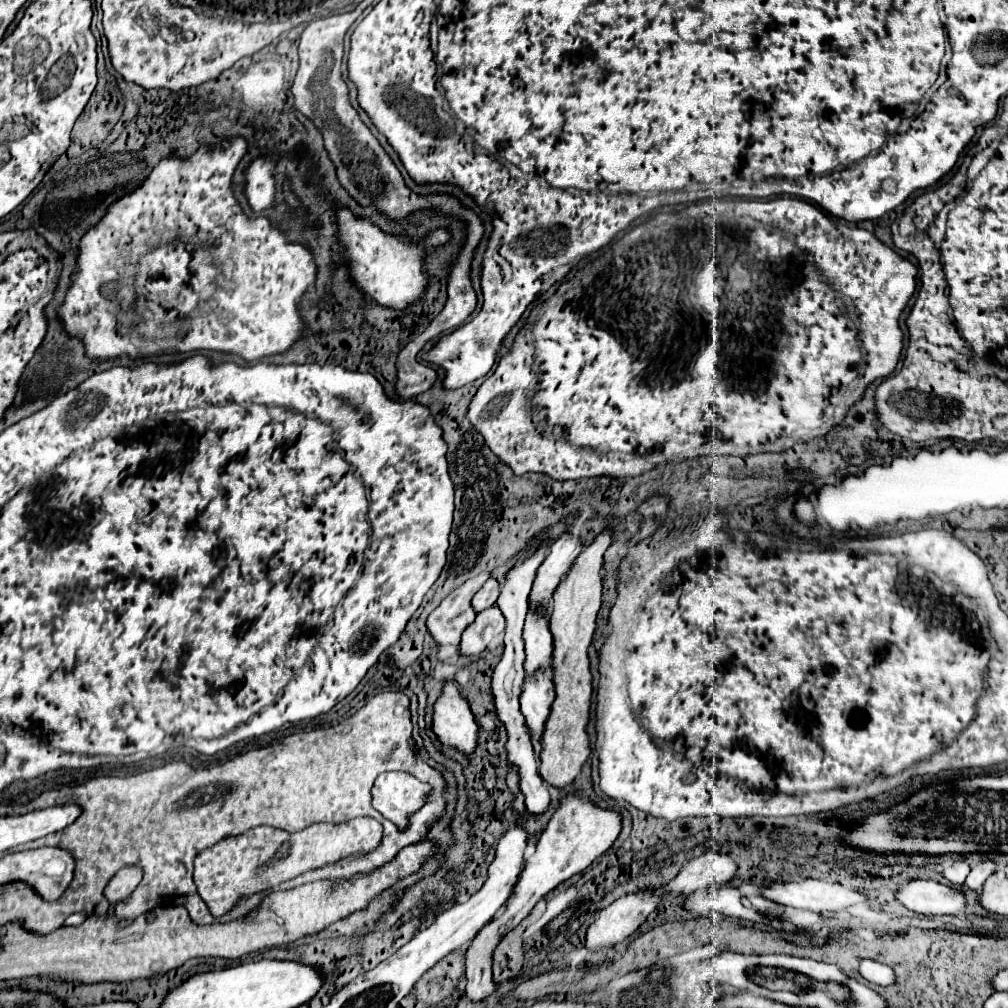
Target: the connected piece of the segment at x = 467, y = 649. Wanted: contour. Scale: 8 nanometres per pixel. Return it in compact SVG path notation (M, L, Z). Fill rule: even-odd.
M498 607L484 609L476 621L466 627L460 641L460 655L478 657L504 631L504 615Z

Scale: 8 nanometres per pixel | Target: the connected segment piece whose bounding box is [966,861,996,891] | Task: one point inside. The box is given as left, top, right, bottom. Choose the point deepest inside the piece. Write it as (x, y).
(979, 874)

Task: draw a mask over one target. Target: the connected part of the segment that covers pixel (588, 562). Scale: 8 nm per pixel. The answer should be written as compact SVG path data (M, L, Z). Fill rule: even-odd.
M612 531L600 533L592 545L582 549L574 567L554 593L554 607L550 615L550 631L554 635L552 653L552 681L556 687L556 699L546 719L540 737L540 777L552 787L564 787L574 781L584 761L590 755L590 743L586 733L590 697L592 697L592 675L588 663L588 647L596 629L596 615L602 605L602 555L612 543Z

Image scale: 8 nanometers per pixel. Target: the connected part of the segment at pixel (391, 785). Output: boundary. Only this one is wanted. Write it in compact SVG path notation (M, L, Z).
M390 771L376 779L374 805L400 831L404 831L410 825L410 817L426 805L430 791L432 787L428 783L418 781L410 773Z

